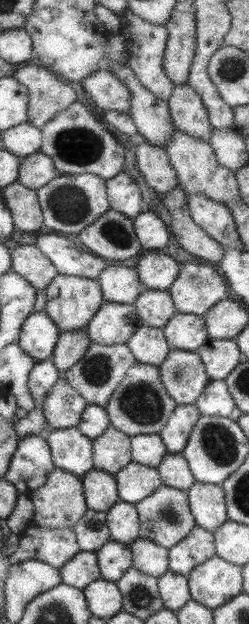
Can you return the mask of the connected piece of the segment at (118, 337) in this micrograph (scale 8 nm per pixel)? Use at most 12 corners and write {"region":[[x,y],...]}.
{"region":[[105,302],[93,344],[128,344],[141,327],[133,304]]}

